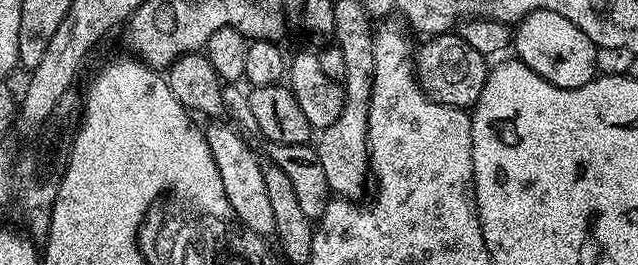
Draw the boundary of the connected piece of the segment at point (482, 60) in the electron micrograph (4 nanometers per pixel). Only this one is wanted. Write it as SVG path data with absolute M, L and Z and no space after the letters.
M435 34L420 46L414 53L415 79L420 88L438 104L450 108L474 109L481 98L481 90L485 90L485 82L489 71L488 57L483 56L469 42L465 42L458 34Z

